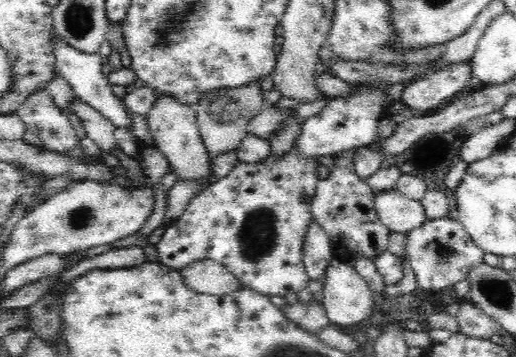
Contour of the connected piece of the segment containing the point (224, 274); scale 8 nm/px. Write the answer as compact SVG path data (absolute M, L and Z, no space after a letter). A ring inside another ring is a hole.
M215 260L195 261L179 272L185 283L199 293L223 296L242 289L239 278Z

